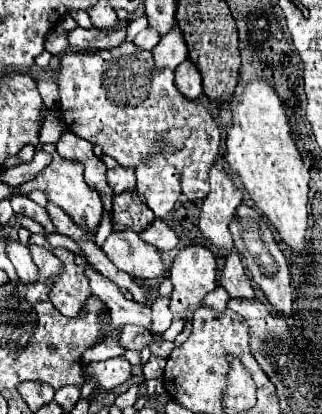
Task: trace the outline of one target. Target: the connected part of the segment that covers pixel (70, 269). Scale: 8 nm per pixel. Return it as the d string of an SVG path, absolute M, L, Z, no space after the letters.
M34 233L31 235L31 244L39 244L39 246L45 246L49 248L53 254L59 256L59 260L63 262L63 272L61 276L53 278L55 286L49 294L53 306L65 314L65 316L77 316L85 298L91 294L91 288L89 288L89 280L83 272L83 268L79 268L73 260L73 256L69 254L69 250L61 250L61 248L51 248L45 240L45 236L41 233Z

